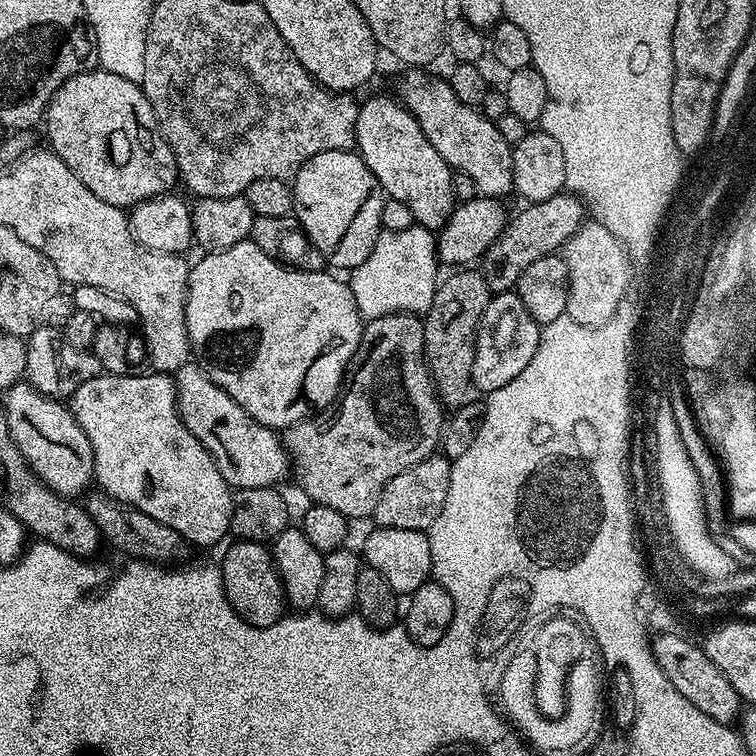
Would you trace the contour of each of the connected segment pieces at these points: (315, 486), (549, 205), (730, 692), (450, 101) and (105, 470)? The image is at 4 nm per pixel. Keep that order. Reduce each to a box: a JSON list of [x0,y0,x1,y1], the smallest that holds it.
[[282,312,446,522],[482,190,586,293],[650,632,741,725],[395,66,513,198],[68,370,233,548]]

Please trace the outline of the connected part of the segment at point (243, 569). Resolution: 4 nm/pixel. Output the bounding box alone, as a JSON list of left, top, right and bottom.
[219,540,288,628]

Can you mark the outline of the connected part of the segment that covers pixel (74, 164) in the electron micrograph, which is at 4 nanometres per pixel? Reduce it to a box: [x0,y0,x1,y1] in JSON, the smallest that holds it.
[42,70,178,209]

